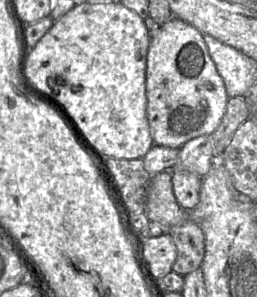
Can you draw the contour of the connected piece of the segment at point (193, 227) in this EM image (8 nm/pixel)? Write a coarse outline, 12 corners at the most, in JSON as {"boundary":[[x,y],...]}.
{"boundary":[[187,220],[166,232],[177,248],[172,271],[200,268],[205,235]]}

